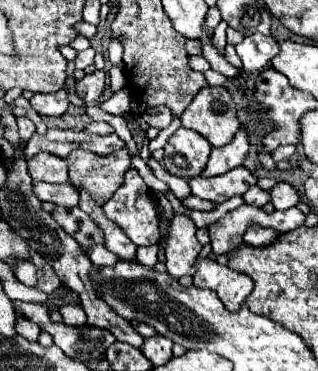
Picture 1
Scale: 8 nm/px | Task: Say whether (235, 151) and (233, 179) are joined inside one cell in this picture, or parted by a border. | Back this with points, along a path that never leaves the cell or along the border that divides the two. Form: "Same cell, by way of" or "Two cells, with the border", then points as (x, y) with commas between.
Two cells, with the border (201, 175), (207, 177), (219, 176), (228, 172), (228, 170), (243, 166)

